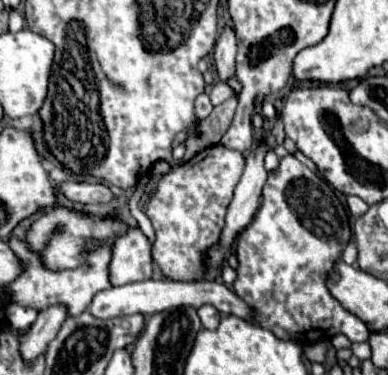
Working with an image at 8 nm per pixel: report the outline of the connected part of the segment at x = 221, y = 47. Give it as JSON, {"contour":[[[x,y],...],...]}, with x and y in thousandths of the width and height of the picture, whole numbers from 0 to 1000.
{"contour":[[[580,67],[559,115],[554,115],[554,173],[564,189],[570,216],[601,205],[606,195],[606,136],[611,136],[611,109],[606,109],[606,83],[601,72]]]}

